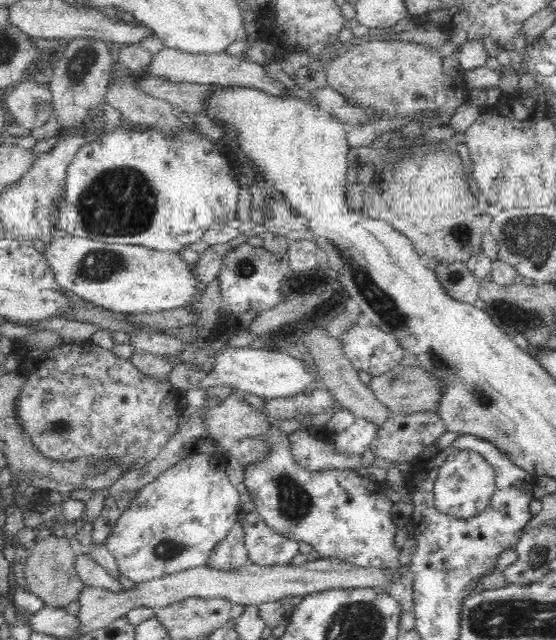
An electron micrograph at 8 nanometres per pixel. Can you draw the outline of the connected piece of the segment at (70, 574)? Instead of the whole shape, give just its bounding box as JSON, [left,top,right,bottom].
[24,535,85,608]

